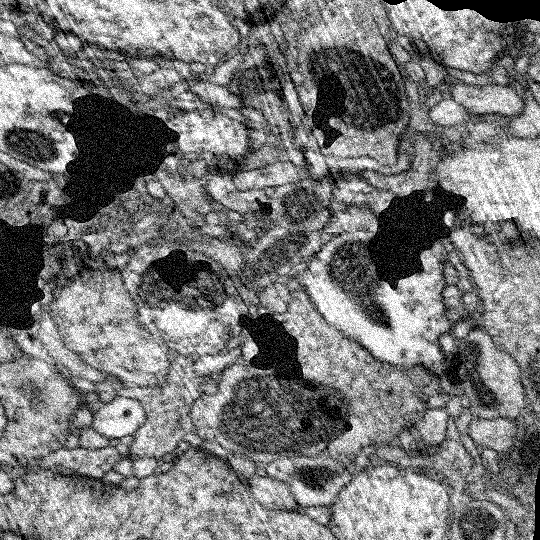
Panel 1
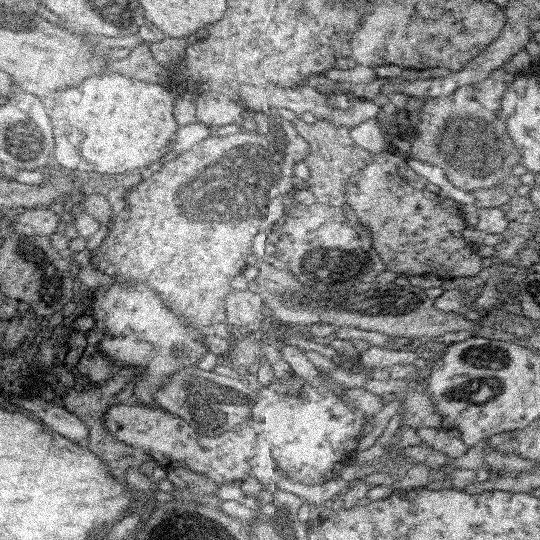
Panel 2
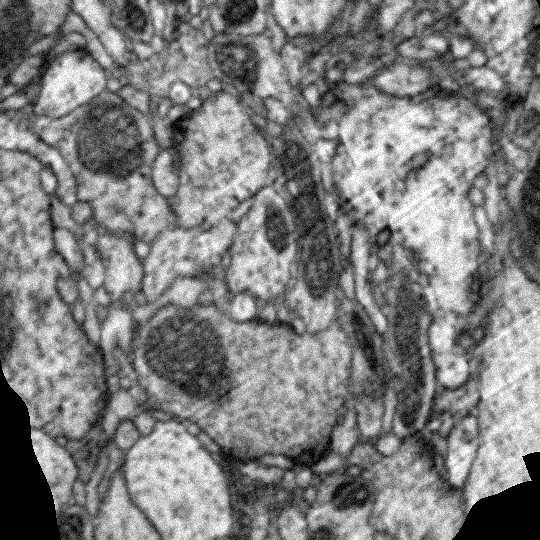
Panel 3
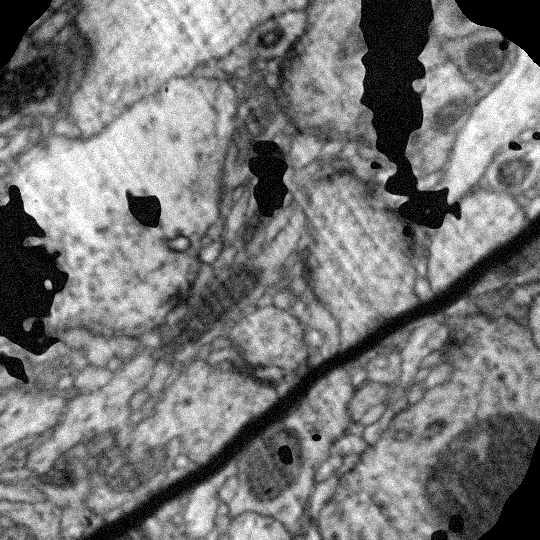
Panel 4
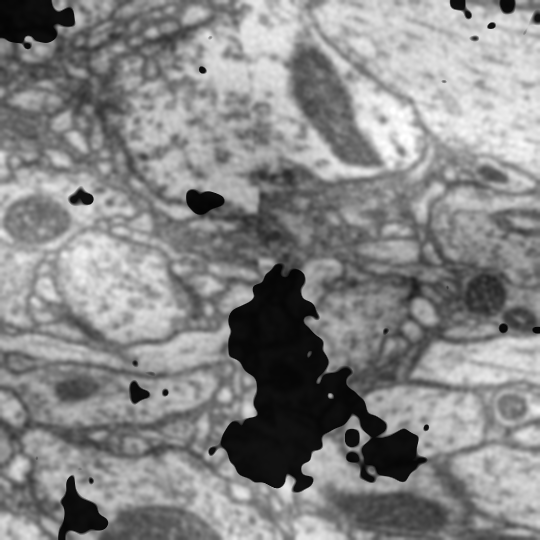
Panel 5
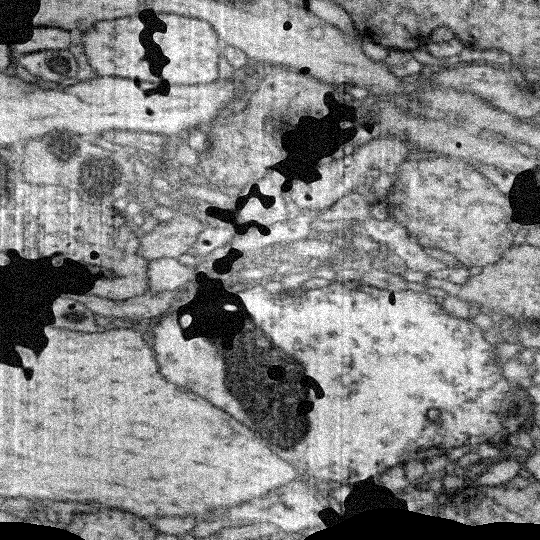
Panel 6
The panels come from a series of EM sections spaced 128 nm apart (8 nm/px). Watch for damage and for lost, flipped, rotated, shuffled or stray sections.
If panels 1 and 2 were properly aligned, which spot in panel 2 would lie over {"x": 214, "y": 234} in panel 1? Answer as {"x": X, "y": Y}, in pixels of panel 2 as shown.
{"x": 311, "y": 321}

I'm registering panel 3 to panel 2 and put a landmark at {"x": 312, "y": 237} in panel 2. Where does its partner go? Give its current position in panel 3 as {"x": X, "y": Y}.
{"x": 260, "y": 256}

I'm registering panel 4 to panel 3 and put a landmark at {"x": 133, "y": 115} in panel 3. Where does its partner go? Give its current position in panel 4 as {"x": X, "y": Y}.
{"x": 240, "y": 465}

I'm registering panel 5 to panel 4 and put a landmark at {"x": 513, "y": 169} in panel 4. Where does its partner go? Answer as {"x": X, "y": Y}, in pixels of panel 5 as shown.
{"x": 516, "y": 405}

